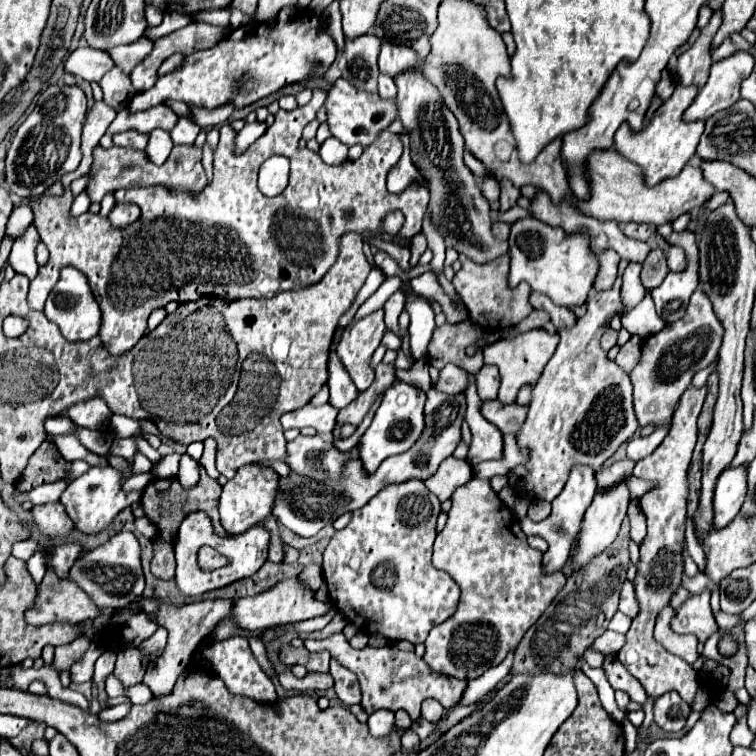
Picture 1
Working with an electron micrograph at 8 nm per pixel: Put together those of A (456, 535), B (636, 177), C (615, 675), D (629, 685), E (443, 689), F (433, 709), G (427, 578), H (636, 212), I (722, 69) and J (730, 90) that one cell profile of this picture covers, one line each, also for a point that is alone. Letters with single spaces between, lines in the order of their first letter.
A
B H
C D
E
F
G
I J

